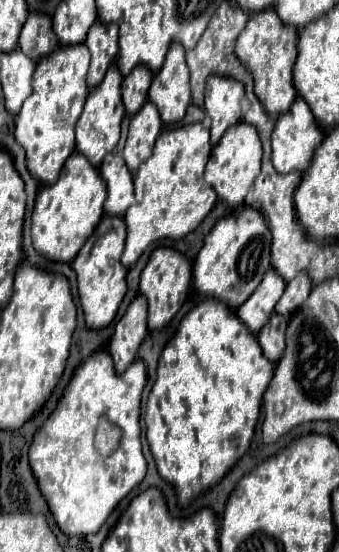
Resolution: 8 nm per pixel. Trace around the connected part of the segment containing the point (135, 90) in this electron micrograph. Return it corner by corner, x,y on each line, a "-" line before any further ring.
145,67
133,69
133,73
129,73
123,79
121,97
123,97
125,109
129,115
135,115
141,109
141,105
145,105
151,79
153,79
153,73
149,73
149,69
145,69

